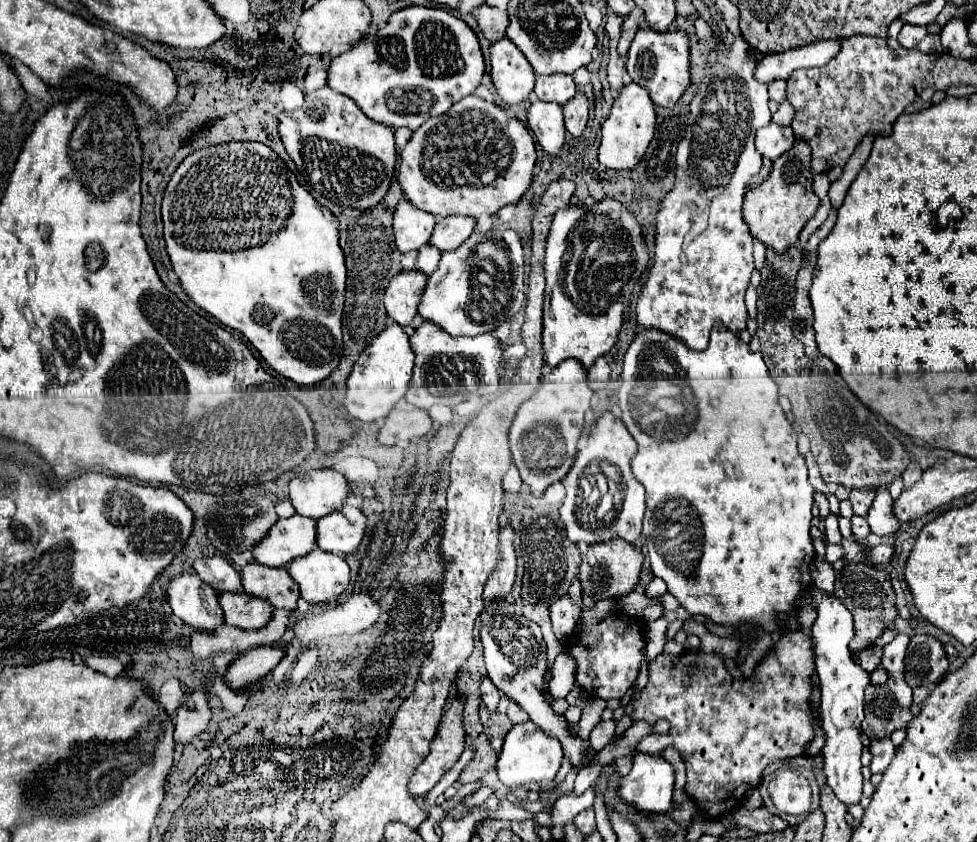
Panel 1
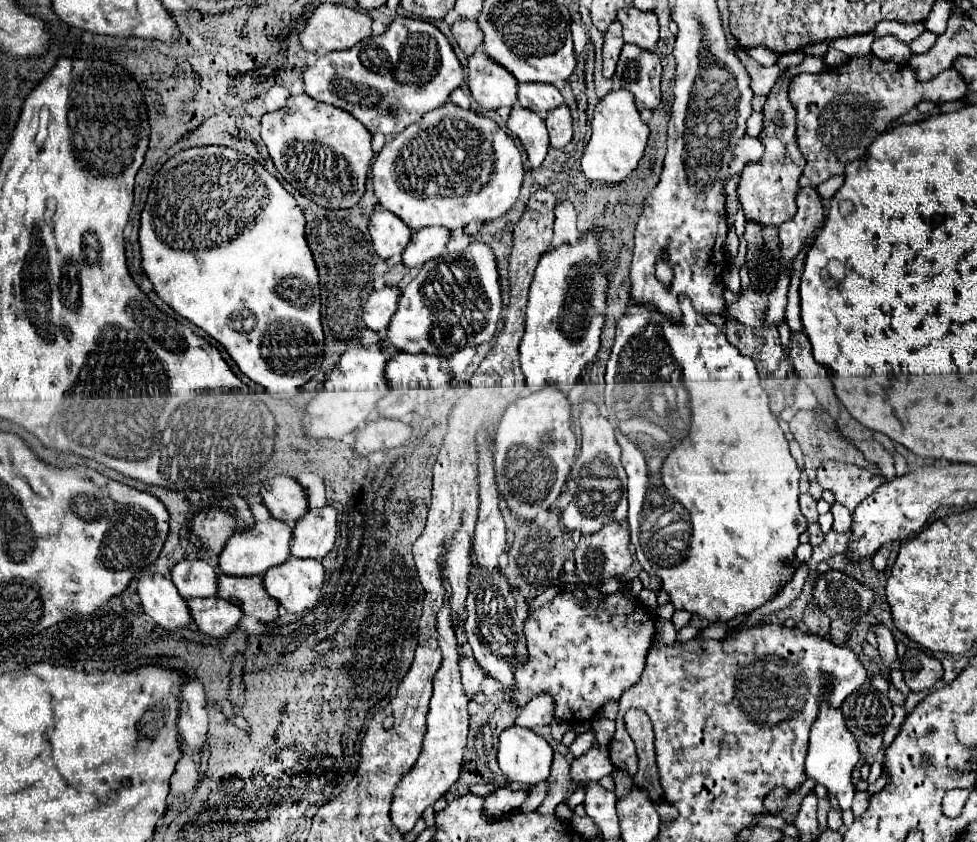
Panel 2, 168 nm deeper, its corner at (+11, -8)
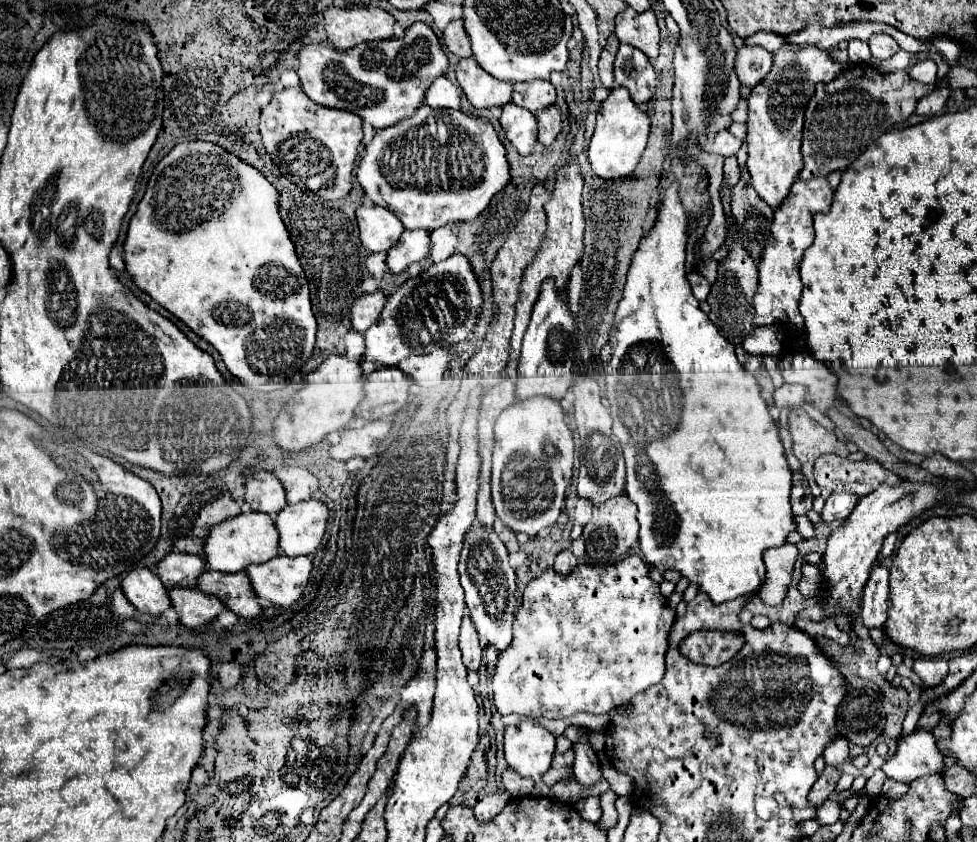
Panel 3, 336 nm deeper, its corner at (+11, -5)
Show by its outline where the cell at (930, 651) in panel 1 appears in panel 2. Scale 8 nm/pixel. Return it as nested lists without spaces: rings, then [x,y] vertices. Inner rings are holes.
[[[908,648],[902,658],[902,672],[908,688],[912,692],[922,692],[934,688],[942,680],[942,664],[936,658],[930,658],[918,648]]]

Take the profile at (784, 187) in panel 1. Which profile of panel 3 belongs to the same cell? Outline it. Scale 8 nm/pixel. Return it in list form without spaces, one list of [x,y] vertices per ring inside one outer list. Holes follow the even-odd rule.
[[[784,45],[774,53],[772,71],[764,77],[764,83],[752,87],[748,99],[748,161],[746,169],[750,173],[750,185],[772,209],[780,207],[780,203],[788,197],[792,183],[798,179],[802,171],[802,123],[804,123],[804,107],[812,97],[816,83],[832,81],[842,71],[836,65],[828,51],[816,51],[816,47],[792,47]]]

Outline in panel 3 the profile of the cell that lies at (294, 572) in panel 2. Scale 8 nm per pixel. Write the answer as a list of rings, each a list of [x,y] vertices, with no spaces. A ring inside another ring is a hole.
[[[278,555],[268,563],[248,567],[248,577],[258,597],[280,607],[290,607],[310,583],[312,575],[310,557],[286,557]]]

